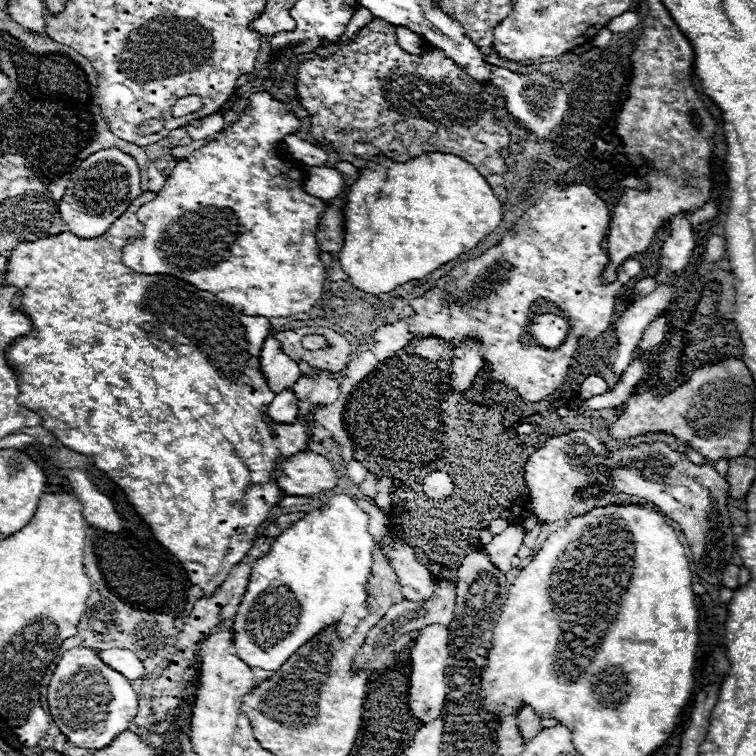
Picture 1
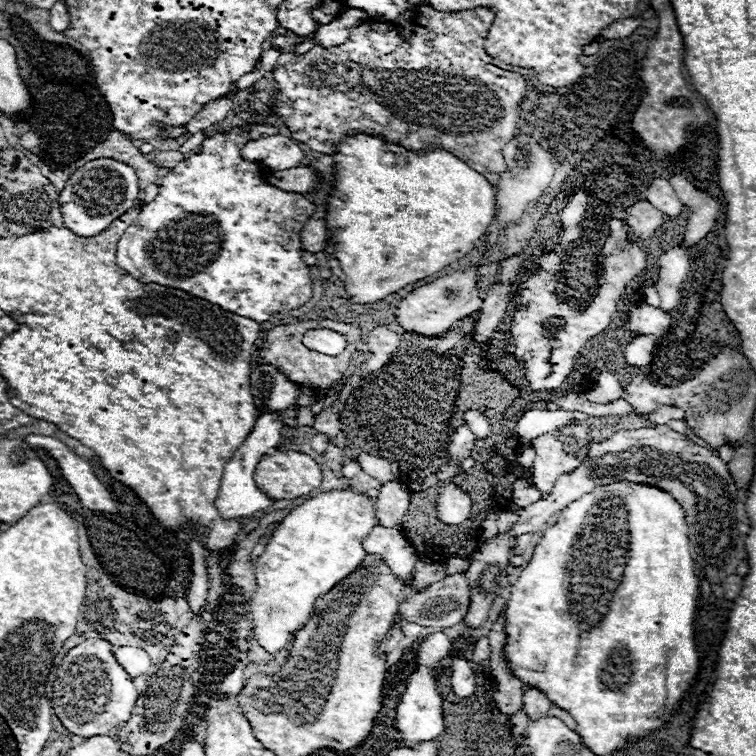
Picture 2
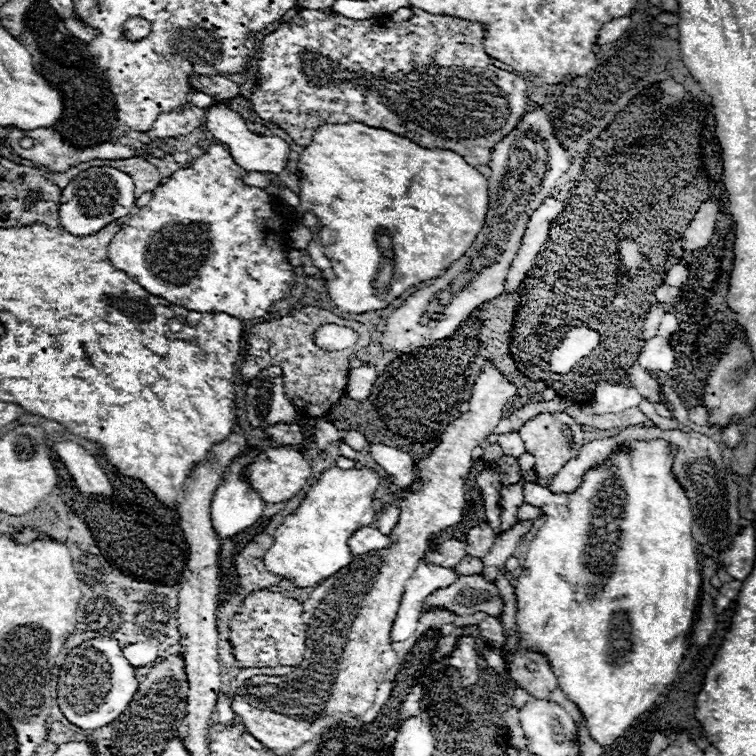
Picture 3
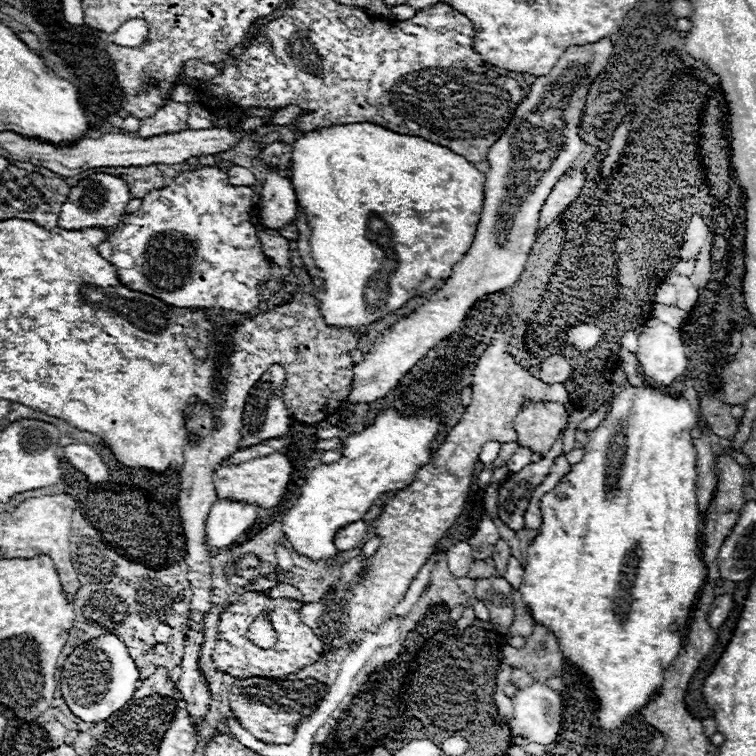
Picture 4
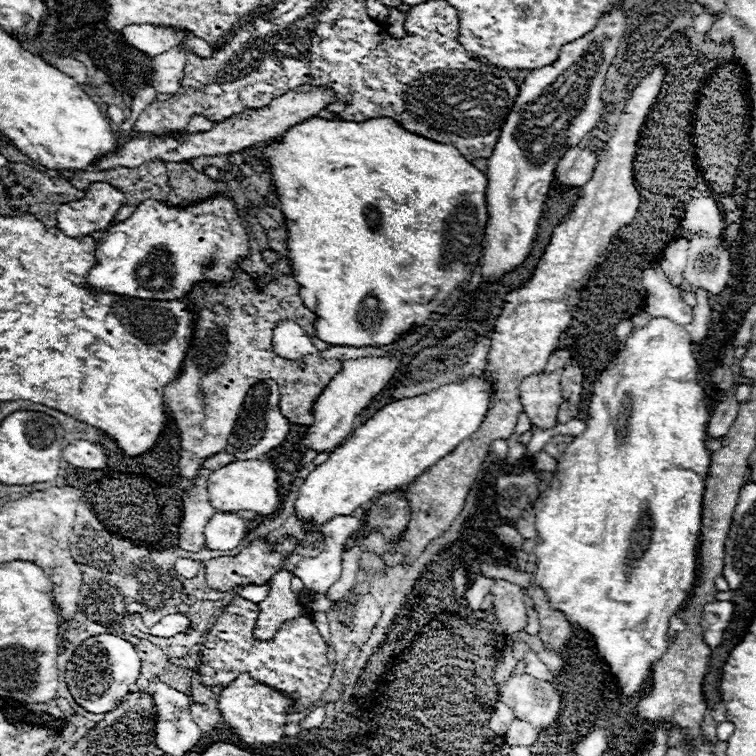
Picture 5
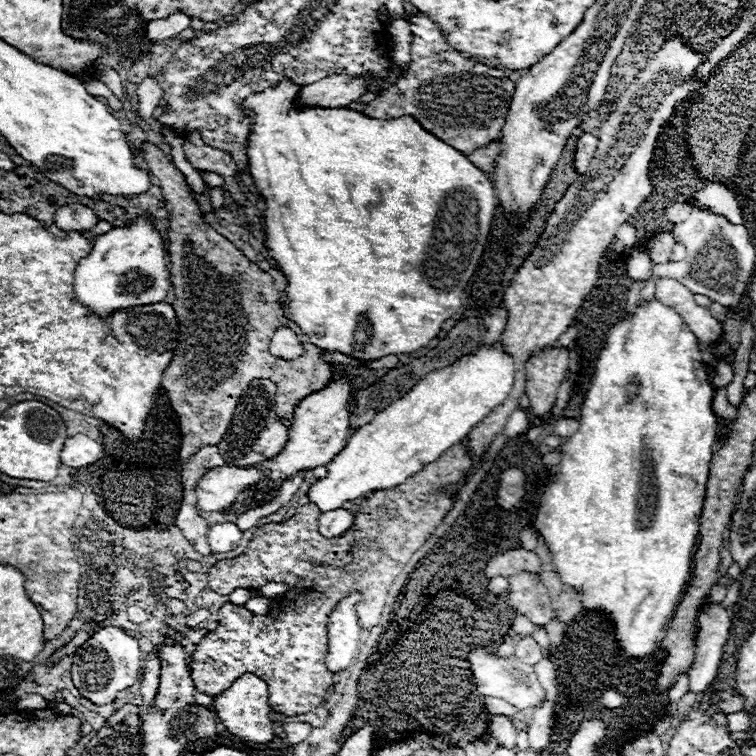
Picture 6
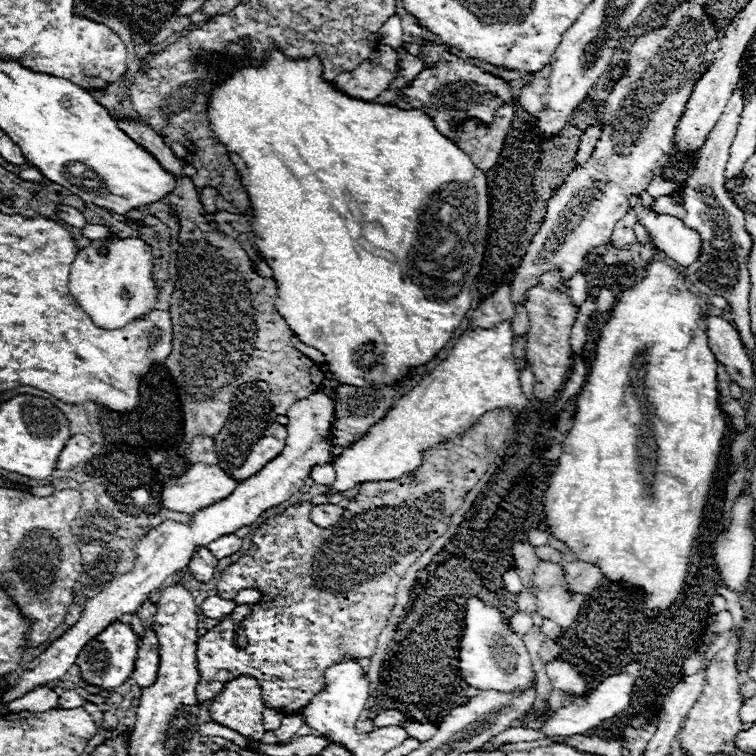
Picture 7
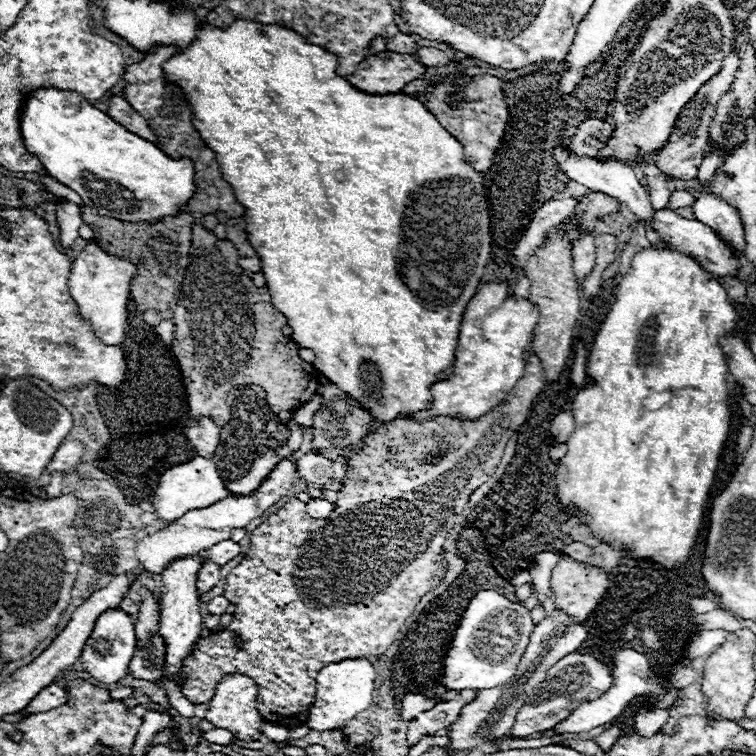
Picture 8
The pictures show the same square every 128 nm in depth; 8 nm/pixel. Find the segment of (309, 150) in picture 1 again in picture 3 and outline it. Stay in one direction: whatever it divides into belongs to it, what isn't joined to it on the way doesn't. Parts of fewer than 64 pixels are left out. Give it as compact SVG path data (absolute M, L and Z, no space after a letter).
M218 106L218 108L210 108L208 110L208 122L206 128L212 132L212 136L216 140L220 140L222 144L228 146L234 162L238 166L242 166L244 170L256 170L256 172L270 172L270 174L278 174L284 170L288 156L290 156L290 146L286 140L282 140L280 136L258 136L254 132L250 132L244 124L244 118L236 112L232 112L226 106Z

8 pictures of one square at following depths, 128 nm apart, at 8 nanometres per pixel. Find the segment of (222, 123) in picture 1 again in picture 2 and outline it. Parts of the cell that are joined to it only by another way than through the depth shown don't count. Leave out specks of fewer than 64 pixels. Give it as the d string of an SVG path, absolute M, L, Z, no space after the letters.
M200 130L200 132L196 132L196 134L192 134L182 146L180 146L180 150L182 150L183 154L186 154L192 150L192 148L196 148L196 146L200 146L202 144L202 140L206 138L206 132L204 130Z

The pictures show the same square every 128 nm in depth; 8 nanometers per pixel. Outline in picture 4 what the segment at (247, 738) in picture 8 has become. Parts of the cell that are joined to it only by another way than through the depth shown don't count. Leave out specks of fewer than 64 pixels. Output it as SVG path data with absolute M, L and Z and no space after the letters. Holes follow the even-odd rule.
M246 678L238 680L230 688L228 704L234 716L240 720L240 724L256 736L256 740L264 744L290 744L294 740L296 726L300 718L304 718L300 712L312 714L316 704L324 698L326 686L316 682L314 678L306 680L272 680L272 678ZM242 692L242 694L234 694ZM290 708L290 710L284 710Z

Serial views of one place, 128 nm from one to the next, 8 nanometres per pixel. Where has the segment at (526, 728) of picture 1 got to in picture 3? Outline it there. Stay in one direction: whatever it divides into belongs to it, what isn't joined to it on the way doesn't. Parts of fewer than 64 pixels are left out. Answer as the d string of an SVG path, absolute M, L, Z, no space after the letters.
M518 650L512 658L512 678L536 700L548 700L556 688L556 676L540 654Z

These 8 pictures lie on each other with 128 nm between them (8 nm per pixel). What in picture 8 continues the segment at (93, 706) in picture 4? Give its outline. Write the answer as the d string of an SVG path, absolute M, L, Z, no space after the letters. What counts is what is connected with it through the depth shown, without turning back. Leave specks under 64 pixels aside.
M108 610L104 612L98 620L96 620L96 626L92 630L92 636L88 638L84 650L82 650L82 656L80 656L80 662L82 662L82 668L86 672L90 672L96 680L104 682L104 684L114 684L114 682L120 682L126 674L128 674L128 664L134 656L134 650L136 650L136 634L134 634L134 624L130 620L130 616L122 610Z

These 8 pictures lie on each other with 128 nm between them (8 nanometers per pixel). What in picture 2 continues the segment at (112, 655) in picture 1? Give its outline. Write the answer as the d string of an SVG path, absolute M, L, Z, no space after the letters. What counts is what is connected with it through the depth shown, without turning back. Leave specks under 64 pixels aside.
M120 646L112 650L116 656L116 662L132 676L142 676L150 670L150 658L142 648L134 648L134 646Z

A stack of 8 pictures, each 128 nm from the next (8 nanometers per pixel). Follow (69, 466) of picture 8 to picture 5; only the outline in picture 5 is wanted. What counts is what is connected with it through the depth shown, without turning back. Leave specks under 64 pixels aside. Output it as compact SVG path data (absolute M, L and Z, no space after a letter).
M74 440L64 448L64 458L74 466L74 468L88 468L88 470L102 470L106 466L106 456L104 452L88 442L88 440Z

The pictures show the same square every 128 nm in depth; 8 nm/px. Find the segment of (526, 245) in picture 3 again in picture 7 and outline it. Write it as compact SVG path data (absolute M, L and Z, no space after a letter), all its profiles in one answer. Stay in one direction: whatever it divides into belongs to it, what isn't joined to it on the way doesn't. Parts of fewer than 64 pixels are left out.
M588 126L584 130L584 134L580 136L580 146L578 146L578 152L576 152L576 164L584 164L588 160L588 156L592 154L598 140L600 140L600 128Z

